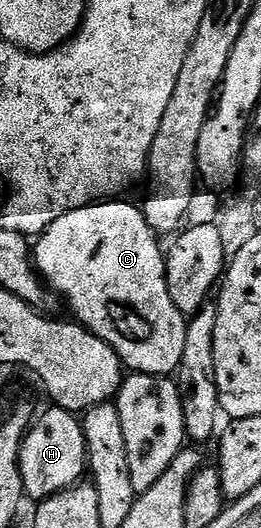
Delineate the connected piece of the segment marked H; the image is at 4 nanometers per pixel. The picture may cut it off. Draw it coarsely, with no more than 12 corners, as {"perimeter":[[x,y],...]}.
{"perimeter":[[50,407],[19,452],[24,494],[44,501],[88,472],[83,422]]}

